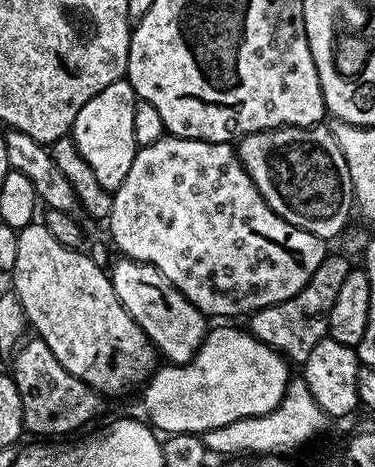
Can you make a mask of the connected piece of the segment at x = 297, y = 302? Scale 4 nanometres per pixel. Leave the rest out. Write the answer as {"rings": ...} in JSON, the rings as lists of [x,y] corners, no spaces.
{"rings":[[[326,255],[323,263],[319,263],[315,275],[311,275],[309,282],[295,295],[291,295],[291,299],[252,314],[248,318],[248,332],[271,346],[286,361],[304,363],[307,355],[315,351],[315,343],[322,341],[329,332],[331,307],[335,307],[335,299],[339,295],[341,284],[347,280],[350,268],[351,262],[347,258]]]}

